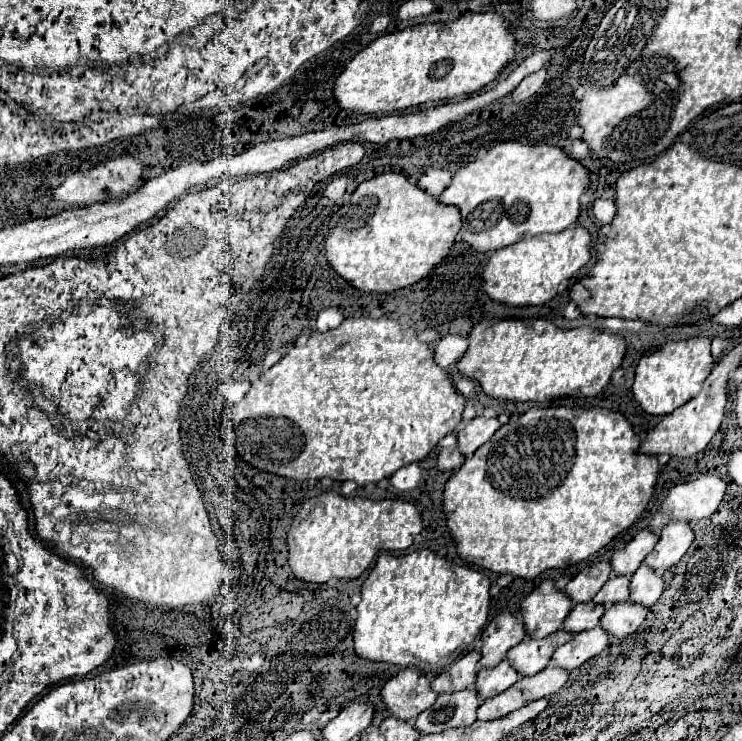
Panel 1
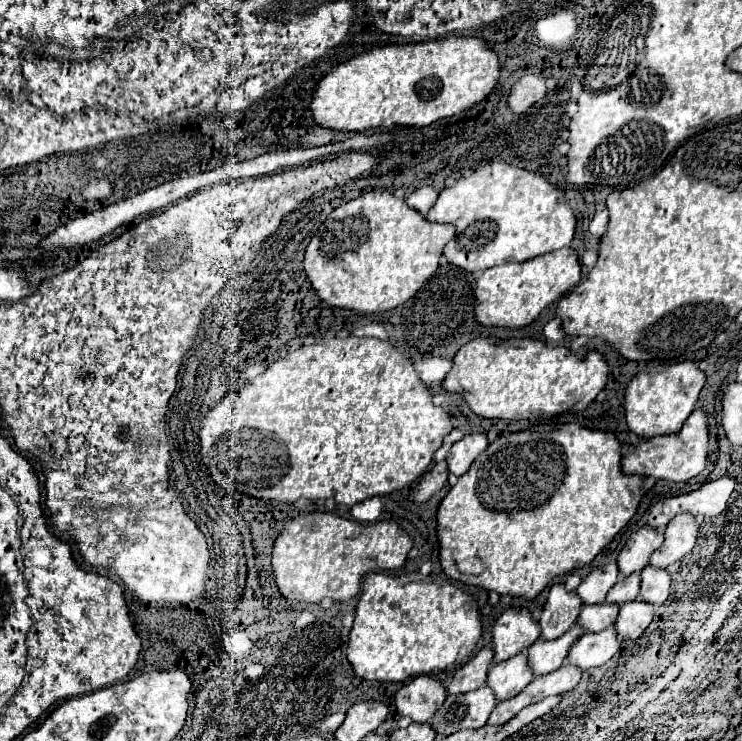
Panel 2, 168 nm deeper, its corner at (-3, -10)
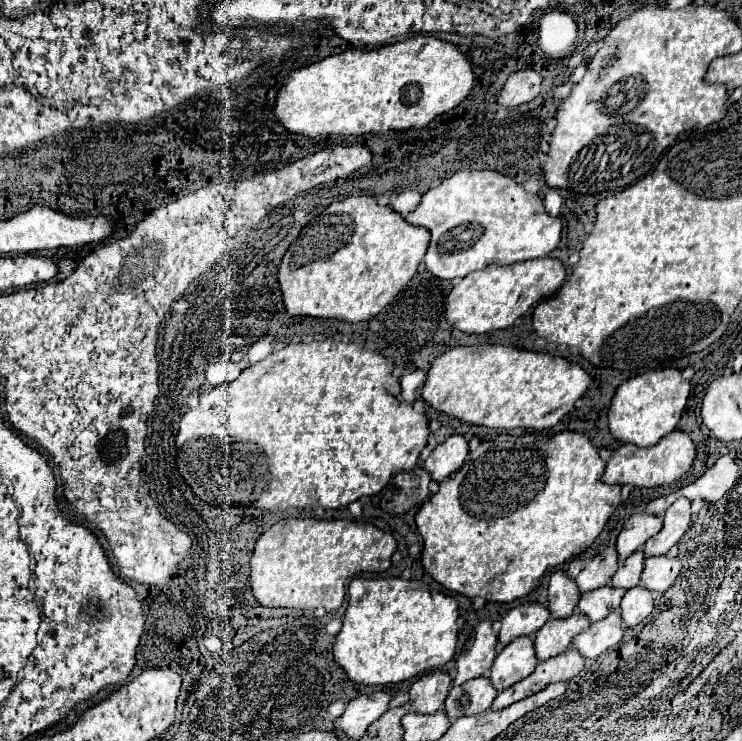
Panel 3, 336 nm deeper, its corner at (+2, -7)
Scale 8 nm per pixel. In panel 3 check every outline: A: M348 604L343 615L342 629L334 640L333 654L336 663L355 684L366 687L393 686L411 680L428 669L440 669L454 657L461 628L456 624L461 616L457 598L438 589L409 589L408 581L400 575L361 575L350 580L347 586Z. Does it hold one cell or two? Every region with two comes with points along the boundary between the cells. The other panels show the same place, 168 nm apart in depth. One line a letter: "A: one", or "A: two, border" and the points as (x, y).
A: one

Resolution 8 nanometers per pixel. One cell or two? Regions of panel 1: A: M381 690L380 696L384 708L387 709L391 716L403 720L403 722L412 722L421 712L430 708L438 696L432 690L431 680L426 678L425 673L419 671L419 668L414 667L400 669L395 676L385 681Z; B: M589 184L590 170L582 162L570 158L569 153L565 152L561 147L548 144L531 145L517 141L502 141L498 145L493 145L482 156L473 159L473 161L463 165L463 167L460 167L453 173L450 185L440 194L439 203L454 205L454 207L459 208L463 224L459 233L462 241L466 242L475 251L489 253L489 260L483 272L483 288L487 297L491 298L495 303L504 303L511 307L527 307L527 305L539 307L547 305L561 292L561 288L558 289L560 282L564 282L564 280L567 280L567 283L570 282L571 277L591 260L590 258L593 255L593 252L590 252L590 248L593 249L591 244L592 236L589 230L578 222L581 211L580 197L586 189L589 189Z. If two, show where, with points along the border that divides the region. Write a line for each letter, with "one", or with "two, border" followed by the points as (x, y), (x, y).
A: one
B: two, border (577, 222), (560, 231), (525, 235), (516, 242), (489, 253)

